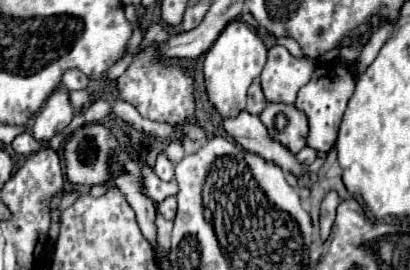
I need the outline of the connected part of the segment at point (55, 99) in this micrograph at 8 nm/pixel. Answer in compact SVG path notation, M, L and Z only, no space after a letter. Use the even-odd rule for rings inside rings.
M59 87L41 107L39 115L35 117L35 125L31 129L31 135L37 141L49 141L53 135L63 131L73 119L73 107L69 105L67 91Z

